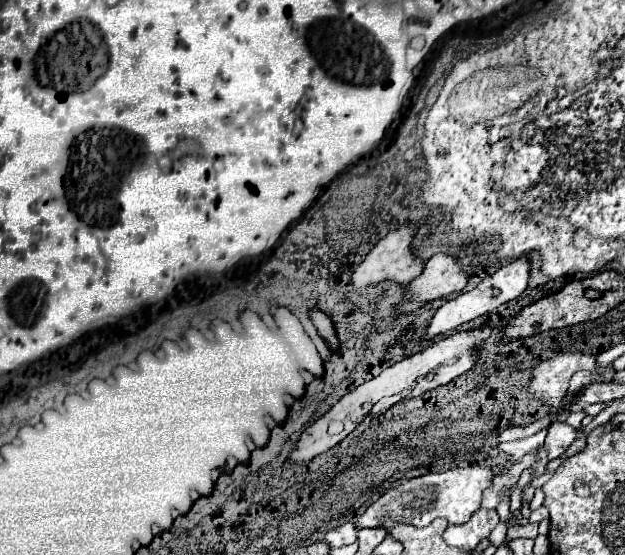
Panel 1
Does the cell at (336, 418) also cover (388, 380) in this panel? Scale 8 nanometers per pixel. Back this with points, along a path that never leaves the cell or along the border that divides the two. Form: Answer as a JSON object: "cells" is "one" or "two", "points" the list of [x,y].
{"cells":"one","points":[[360,398]]}

